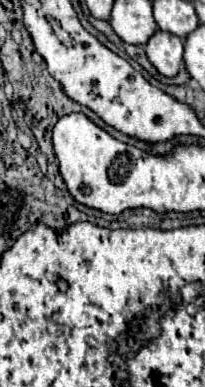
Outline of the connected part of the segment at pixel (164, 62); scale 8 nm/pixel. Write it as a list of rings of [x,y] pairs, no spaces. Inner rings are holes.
[[[155,30],[145,44],[147,58],[163,76],[175,76],[183,68],[183,40],[175,34]]]

